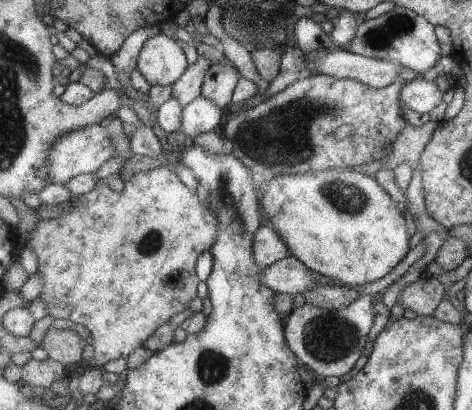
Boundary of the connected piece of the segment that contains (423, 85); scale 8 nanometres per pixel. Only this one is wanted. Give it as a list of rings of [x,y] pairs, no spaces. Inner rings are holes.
[[[414,79],[403,84],[400,98],[403,105],[423,114],[433,111],[441,101],[445,101],[444,94],[433,80]]]

